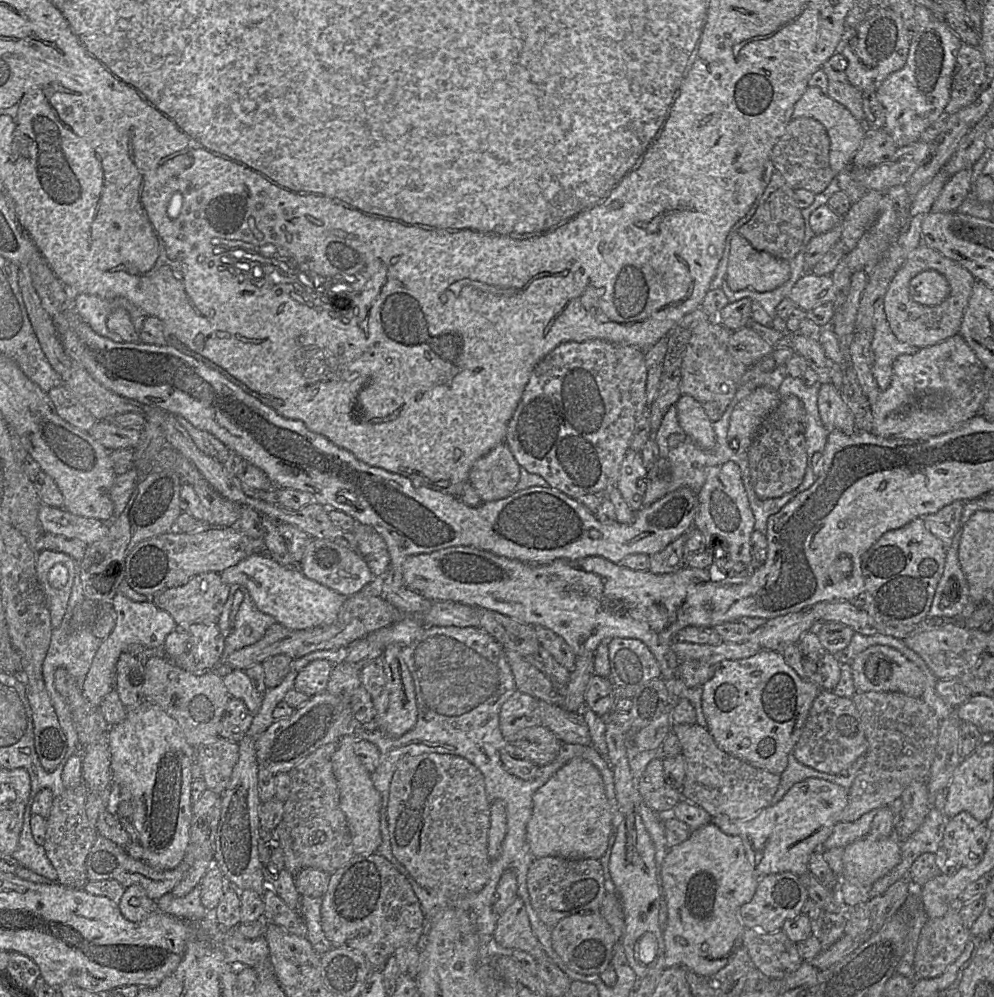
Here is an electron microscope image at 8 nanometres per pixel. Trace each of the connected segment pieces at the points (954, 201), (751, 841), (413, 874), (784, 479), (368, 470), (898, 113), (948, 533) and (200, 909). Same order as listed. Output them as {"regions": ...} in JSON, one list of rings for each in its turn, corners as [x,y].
{"regions":[[[[972,167],[960,170],[950,176],[939,196],[932,205],[931,212],[954,212],[966,199],[970,191]]],[[[808,778],[794,784],[779,802],[748,819],[733,820],[717,815],[712,817],[711,823],[724,833],[742,839],[747,859],[757,878],[784,872],[801,876],[808,873],[810,856],[830,836],[847,803],[847,790],[843,787],[823,779]]],[[[422,753],[418,755],[404,754],[398,761],[390,781],[389,800],[387,806],[387,825],[391,850],[397,861],[405,868],[409,879],[424,888],[449,888],[451,892],[461,895],[477,894],[486,884],[491,860],[487,854],[487,833],[489,829],[489,801],[486,798],[484,779],[480,771],[466,759],[439,753]]],[[[791,395],[782,398],[759,427],[748,450],[748,462],[751,484],[760,499],[781,497],[802,483],[807,468],[805,419],[803,402]]],[[[36,274],[31,276],[31,280],[42,307],[52,319],[65,353],[72,361],[84,367],[103,387],[119,396],[162,409],[175,416],[182,416],[198,429],[213,434],[229,450],[260,468],[268,476],[273,487],[289,487],[308,492],[314,502],[329,509],[342,511],[356,522],[373,527],[384,539],[390,557],[388,568],[381,575],[383,594],[394,593],[403,586],[402,564],[406,557],[448,547],[471,546],[497,556],[538,565],[556,559],[575,560],[590,556],[602,557],[620,564],[620,561],[630,554],[652,555],[662,551],[694,526],[698,493],[689,487],[678,488],[651,505],[643,506],[635,512],[633,521],[628,524],[618,521],[601,523],[577,499],[551,487],[533,486],[515,491],[506,498],[470,507],[455,496],[417,486],[405,476],[366,464],[323,434],[309,430],[301,420],[279,415],[272,407],[248,394],[220,372],[182,353],[172,345],[147,344],[140,341],[117,343],[98,335],[76,310],[74,297],[77,293],[71,292],[56,276],[48,284],[41,284]]],[[[936,18],[921,28],[911,32],[911,42],[905,65],[898,71],[891,73],[877,88],[876,96],[884,106],[886,121],[884,129],[900,147],[907,146],[920,140],[922,132],[944,117],[944,109],[950,99],[950,91],[954,69],[956,65],[956,53],[962,42],[959,37],[950,29],[946,22]]],[[[954,501],[936,513],[923,517],[927,529],[942,541],[945,550],[952,544],[953,537],[960,526],[963,506],[964,501]]],[[[199,884],[185,896],[178,897],[169,892],[156,903],[159,911],[185,920],[201,920],[210,914],[201,903]]]]}

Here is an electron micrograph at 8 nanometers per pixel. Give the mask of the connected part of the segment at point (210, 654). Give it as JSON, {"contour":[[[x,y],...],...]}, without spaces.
{"contour":[[[180,623],[166,636],[163,649],[178,667],[195,674],[213,670],[222,660],[224,637],[217,623]]]}

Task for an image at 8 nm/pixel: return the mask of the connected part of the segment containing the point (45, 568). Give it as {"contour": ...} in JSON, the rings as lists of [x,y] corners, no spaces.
{"contour":[[[42,550],[37,553],[36,572],[46,596],[51,626],[56,629],[60,626],[68,606],[77,562],[66,553]]]}

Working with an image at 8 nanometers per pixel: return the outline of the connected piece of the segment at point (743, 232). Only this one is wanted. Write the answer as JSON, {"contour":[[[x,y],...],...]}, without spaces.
{"contour":[[[777,170],[773,172],[771,180],[760,197],[758,207],[751,219],[737,230],[737,234],[746,238],[754,249],[769,253],[782,259],[794,258],[804,247],[805,222],[792,195],[794,190],[787,184],[784,177]]]}

